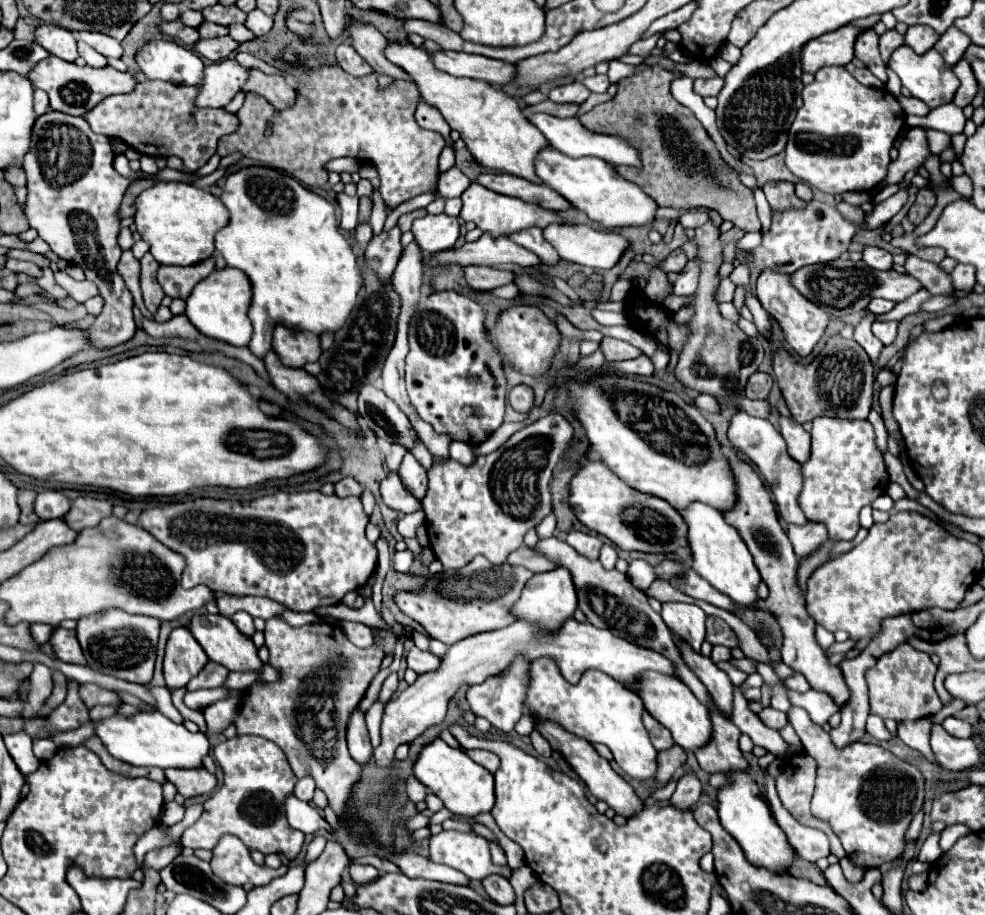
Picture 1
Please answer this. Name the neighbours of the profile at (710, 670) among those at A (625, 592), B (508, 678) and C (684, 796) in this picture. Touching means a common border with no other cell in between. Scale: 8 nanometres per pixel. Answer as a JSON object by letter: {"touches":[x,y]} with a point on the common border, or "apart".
{"A":{"touches":[698,678]},"B":"apart","C":"apart"}

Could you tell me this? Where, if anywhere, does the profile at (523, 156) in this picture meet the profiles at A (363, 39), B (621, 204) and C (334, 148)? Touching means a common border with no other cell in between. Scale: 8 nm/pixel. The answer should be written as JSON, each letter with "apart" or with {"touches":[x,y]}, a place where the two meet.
{"A":{"touches":[395,64]},"B":{"touches":[534,162]},"C":{"touches":[417,88]}}

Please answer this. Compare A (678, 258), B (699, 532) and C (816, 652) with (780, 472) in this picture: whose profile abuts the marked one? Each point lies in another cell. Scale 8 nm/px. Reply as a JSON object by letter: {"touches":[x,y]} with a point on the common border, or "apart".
{"A":"apart","B":"apart","C":{"touches":[769,492]}}

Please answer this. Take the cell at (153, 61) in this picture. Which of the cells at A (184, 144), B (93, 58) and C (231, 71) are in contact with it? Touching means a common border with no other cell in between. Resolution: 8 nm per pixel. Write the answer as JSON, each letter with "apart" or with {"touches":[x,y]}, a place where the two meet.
{"A":{"touches":[167,81]},"B":"apart","C":{"touches":[203,75]}}

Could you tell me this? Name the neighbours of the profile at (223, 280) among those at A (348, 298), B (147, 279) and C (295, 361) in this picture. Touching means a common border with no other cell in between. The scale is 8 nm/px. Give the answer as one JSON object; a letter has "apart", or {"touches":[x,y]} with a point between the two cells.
{"A":{"touches":[251,299]},"B":"apart","C":"apart"}

